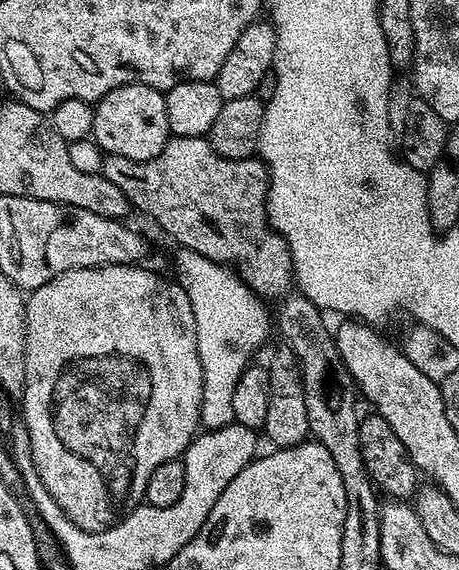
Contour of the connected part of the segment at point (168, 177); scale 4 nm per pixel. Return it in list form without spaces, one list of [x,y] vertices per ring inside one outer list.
[[[171,136],[165,149],[149,161],[132,161],[129,157],[106,154],[100,174],[117,185],[132,208],[157,221],[184,251],[196,251],[209,261],[234,269],[243,282],[264,300],[279,299],[293,291],[295,266],[291,250],[267,219],[267,164],[258,157],[231,160],[214,151],[210,138]]]

